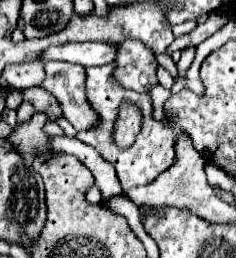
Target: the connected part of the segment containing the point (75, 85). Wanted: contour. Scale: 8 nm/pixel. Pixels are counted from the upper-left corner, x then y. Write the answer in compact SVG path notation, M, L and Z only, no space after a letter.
M47 61L44 63L45 80L39 84L57 98L65 118L75 128L91 128L97 124L97 112L85 96L85 68L68 62Z

